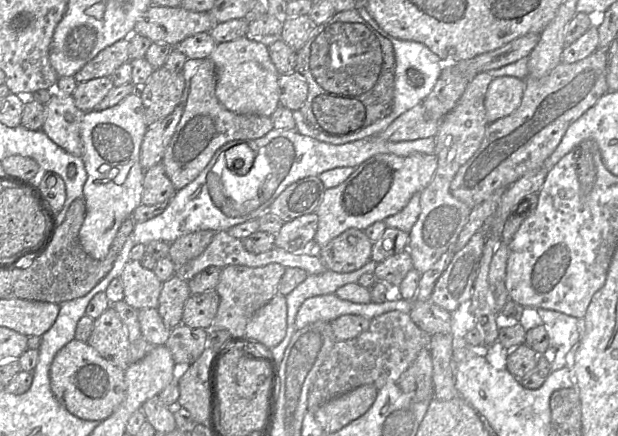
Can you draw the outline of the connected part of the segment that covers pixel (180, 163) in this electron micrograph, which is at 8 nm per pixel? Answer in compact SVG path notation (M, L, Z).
M209 58L201 60L190 80L183 115L161 161L176 190L195 180L224 144L233 140L255 140L274 128L268 116L237 114L226 109L216 97L216 84L215 64Z

